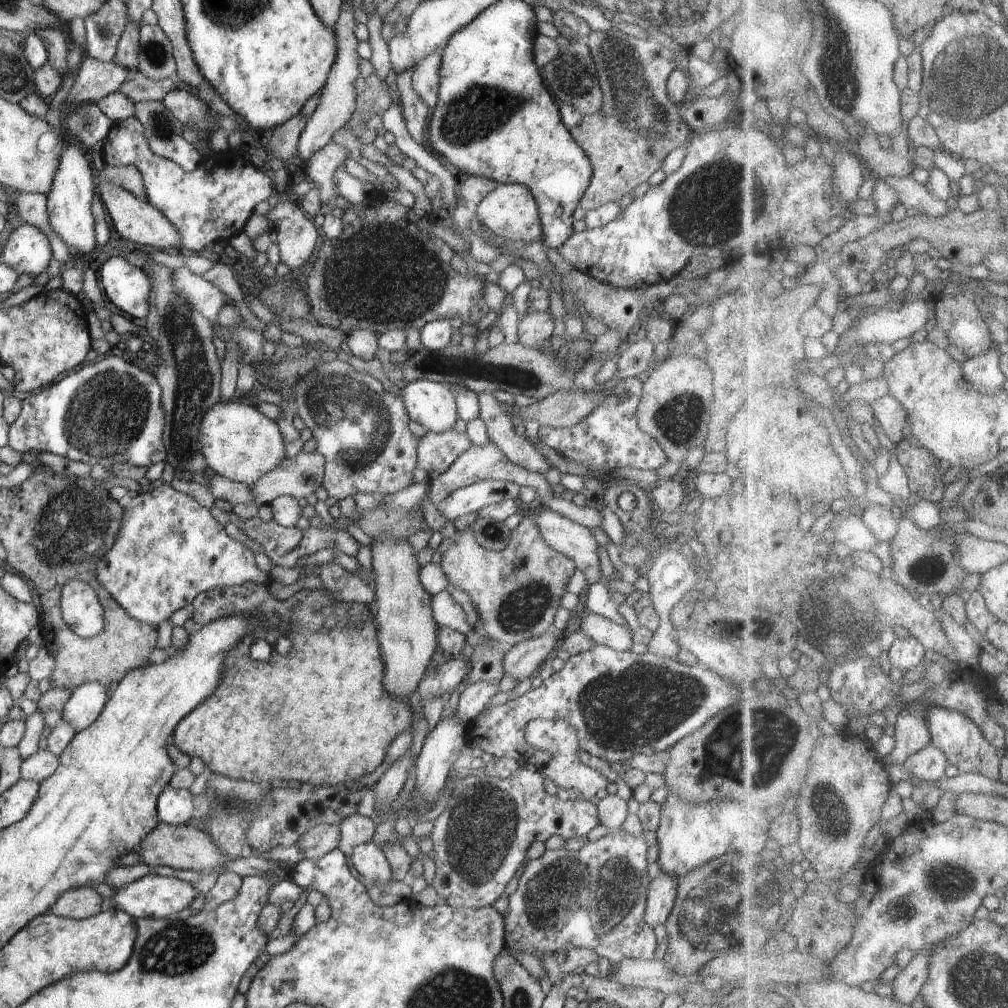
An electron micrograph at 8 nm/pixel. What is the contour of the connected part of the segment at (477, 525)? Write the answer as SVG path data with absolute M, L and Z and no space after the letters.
M477 518L472 522L472 532L477 543L492 552L502 552L510 542L511 530L504 521Z

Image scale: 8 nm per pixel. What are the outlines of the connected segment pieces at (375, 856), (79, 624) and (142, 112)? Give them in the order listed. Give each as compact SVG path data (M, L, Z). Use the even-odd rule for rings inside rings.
M360 844L353 848L352 864L362 876L372 878L377 884L390 885L392 878L391 866L384 856L384 851L376 844Z
M78 578L68 580L62 588L60 608L64 624L76 636L92 638L104 630L102 605L88 582Z
M148 100L134 104L136 117L144 126L144 136L154 154L175 162L186 172L202 162L200 152L184 140L183 126L162 104L162 100Z

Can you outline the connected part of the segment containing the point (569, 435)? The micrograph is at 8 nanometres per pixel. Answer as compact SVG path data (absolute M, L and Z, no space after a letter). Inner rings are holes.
M643 376L627 378L626 380L616 382L613 384L615 392L610 396L604 397L604 400L602 400L594 412L588 417L585 417L577 426L554 429L542 425L538 430L538 438L542 440L548 448L557 450L561 455L570 460L584 462L591 470L614 471L622 467L636 470L657 470L665 465L669 459L664 453L664 450L661 449L660 444L658 444L652 436L645 434L639 428L637 411L643 396L643 386Z

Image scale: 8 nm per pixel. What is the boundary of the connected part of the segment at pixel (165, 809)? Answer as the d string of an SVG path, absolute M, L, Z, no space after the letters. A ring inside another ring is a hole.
M166 787L157 798L156 804L159 822L174 826L184 826L192 822L195 812L194 800L188 789Z

